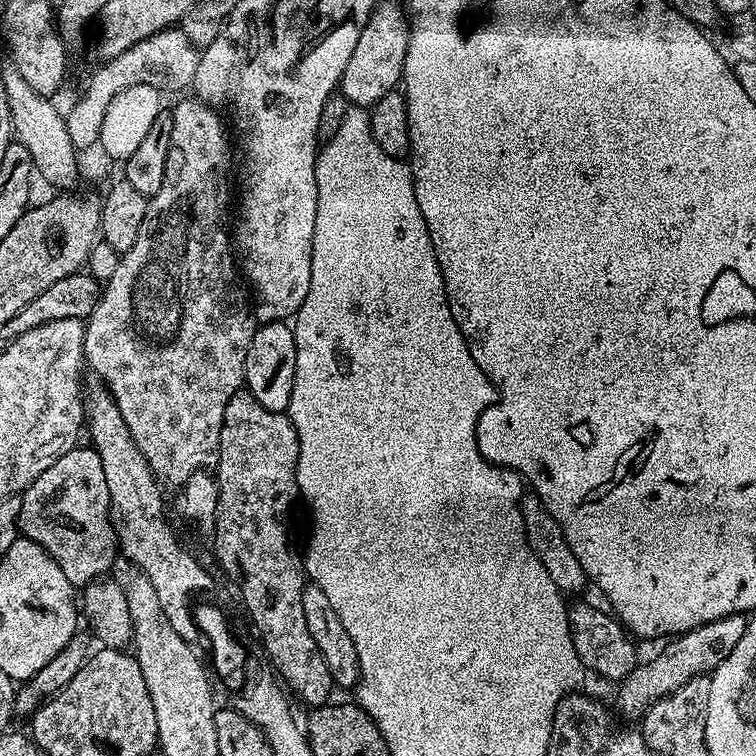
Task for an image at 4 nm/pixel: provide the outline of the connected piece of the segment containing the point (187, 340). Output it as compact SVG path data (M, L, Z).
M199 98L184 100L177 108L171 109L172 129L170 130L170 150L166 154L166 174L162 178L162 187L148 201L146 218L142 222L142 230L138 230L138 242L120 257L118 270L114 270L114 278L106 281L99 303L84 325L84 356L83 363L92 367L92 372L101 380L103 387L112 393L112 400L124 419L134 442L140 452L148 460L149 467L161 481L178 480L185 482L195 472L207 469L208 463L217 459L220 450L220 435L226 414L226 402L234 393L241 391L244 383L244 367L246 366L246 350L250 350L250 342L254 338L258 321L250 303L249 293L242 283L238 271L238 260L234 255L234 244L230 232L224 229L224 216L220 208L228 204L228 140L224 137L226 124L209 105Z

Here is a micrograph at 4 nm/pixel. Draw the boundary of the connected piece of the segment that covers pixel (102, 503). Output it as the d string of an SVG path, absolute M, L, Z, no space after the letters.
M77 446L59 456L31 486L24 489L20 496L19 531L51 554L54 562L58 562L62 574L66 574L72 585L83 586L101 579L107 573L104 571L111 566L112 559L118 556L114 521L111 515L108 515L111 510L110 490L106 490L102 458L98 458L95 448L91 446Z

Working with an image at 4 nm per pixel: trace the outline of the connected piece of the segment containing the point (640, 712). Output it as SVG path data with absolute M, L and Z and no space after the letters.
M743 613L724 616L714 622L696 627L677 637L674 650L666 652L646 663L644 661L633 668L624 680L619 681L616 692L616 704L624 716L643 717L651 704L657 704L673 692L685 689L698 673L709 675L714 672L734 648L741 641L745 630L748 629L748 620Z

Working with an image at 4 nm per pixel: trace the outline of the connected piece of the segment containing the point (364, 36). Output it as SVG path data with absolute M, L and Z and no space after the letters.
M377 3L368 15L368 21L358 34L358 43L354 46L354 54L350 54L350 62L346 62L346 70L340 75L339 95L352 106L371 106L393 91L401 83L408 49L409 21L403 7L396 4Z

